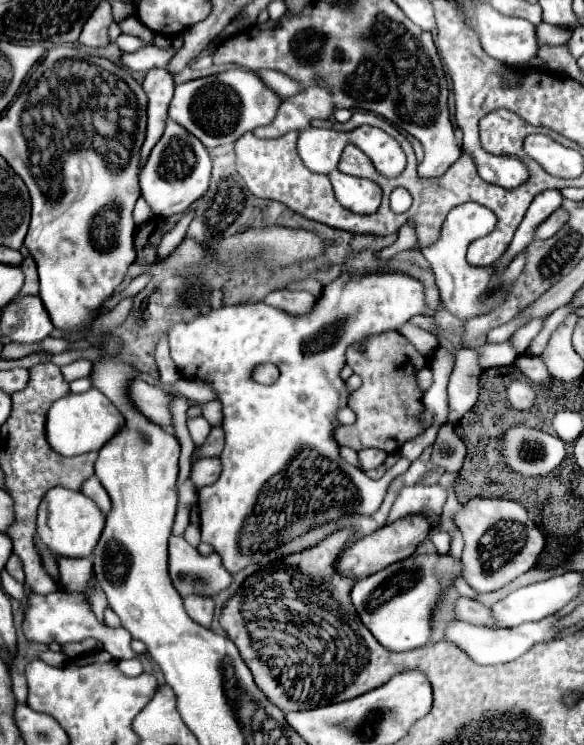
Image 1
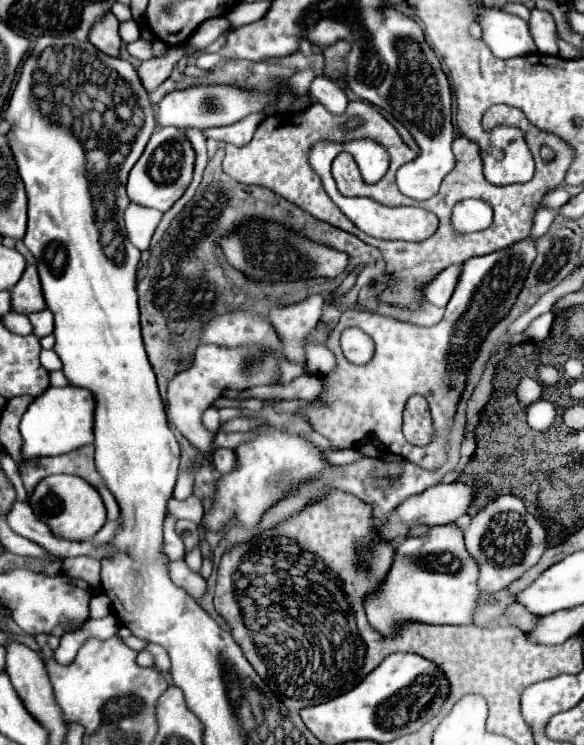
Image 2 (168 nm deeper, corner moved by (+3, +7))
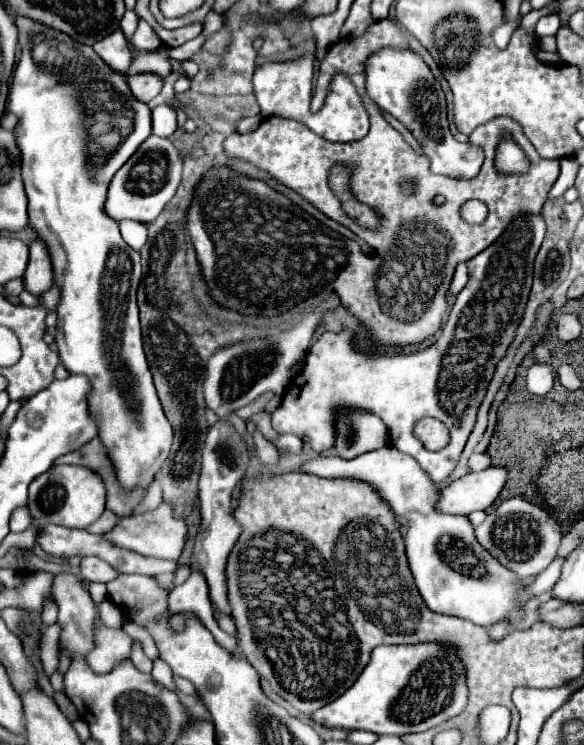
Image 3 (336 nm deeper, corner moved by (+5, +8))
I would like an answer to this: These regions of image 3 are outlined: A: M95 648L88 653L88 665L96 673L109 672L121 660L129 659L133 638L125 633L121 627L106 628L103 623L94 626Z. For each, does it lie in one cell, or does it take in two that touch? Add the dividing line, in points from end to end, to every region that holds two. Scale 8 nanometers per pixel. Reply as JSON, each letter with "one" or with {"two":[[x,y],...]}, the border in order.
{"A":"one"}

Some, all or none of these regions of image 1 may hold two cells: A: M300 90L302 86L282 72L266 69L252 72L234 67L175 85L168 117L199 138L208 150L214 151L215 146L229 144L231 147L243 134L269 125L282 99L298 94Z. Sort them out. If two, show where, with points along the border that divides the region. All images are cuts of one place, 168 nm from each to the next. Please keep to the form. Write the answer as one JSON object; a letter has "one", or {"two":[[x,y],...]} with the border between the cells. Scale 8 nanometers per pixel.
{"A":{"two":[[256,72],[262,83],[281,99]]}}

